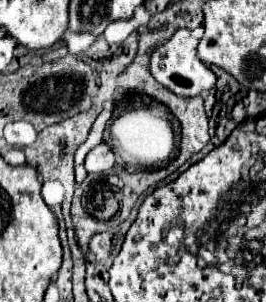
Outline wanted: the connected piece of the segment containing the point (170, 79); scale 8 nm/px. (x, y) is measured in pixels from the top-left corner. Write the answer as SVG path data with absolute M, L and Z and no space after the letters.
M178 29L168 43L160 45L152 53L152 57L150 57L152 77L160 85L164 85L168 91L172 91L174 95L182 95L182 97L196 97L196 95L210 91L216 83L216 75L198 59L196 47L198 47L198 39L194 39L188 29Z

